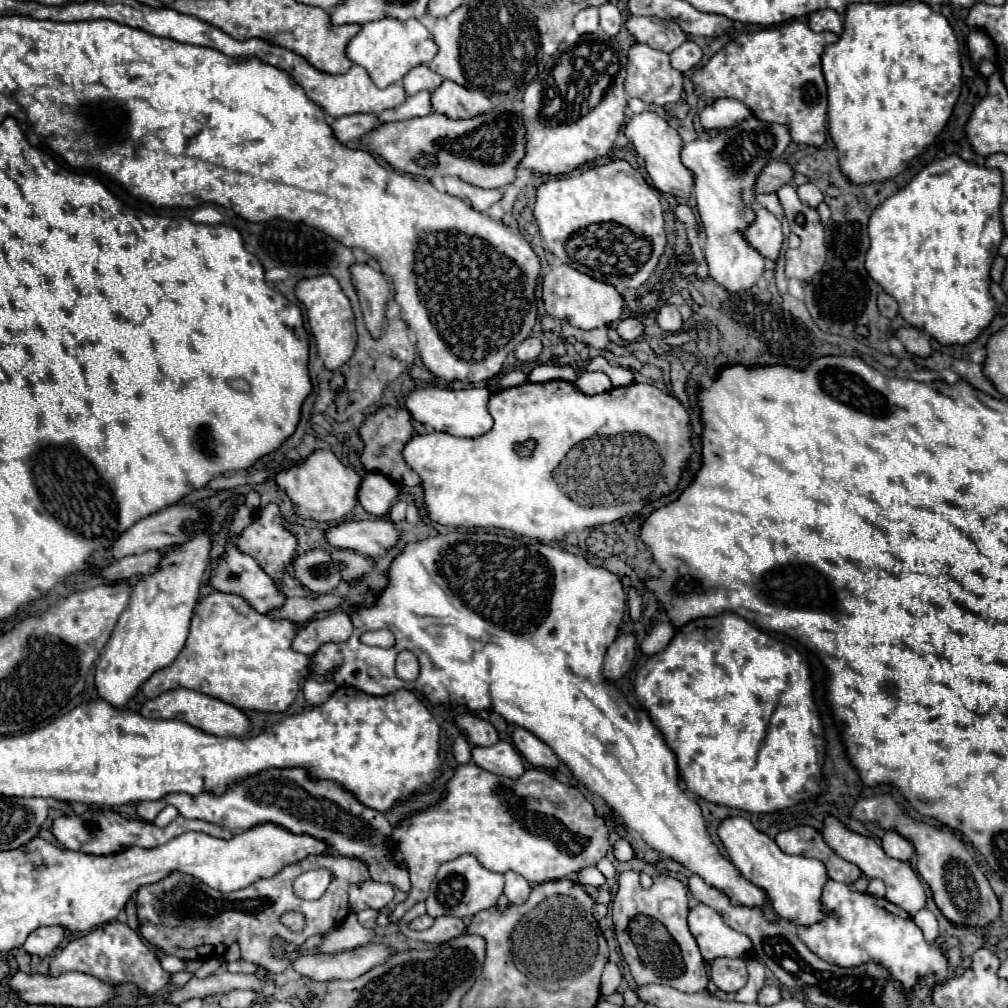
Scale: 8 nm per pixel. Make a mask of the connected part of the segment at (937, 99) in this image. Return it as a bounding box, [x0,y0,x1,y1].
[821,1,961,185]

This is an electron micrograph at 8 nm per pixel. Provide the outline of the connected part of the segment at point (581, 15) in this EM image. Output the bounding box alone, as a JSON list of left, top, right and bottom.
[575,7,599,33]

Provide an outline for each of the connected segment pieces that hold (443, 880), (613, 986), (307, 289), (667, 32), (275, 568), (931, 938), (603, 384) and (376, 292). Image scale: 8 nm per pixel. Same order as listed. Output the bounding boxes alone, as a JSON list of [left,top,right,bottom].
[[425,855,503,917],[601,963,621,995],[295,275,357,369],[627,17,687,53],[237,503,297,589],[913,909,939,943],[575,373,613,395],[353,263,389,337]]

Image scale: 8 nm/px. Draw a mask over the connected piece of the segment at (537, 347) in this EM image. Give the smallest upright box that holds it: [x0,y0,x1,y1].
[513,337,541,361]

